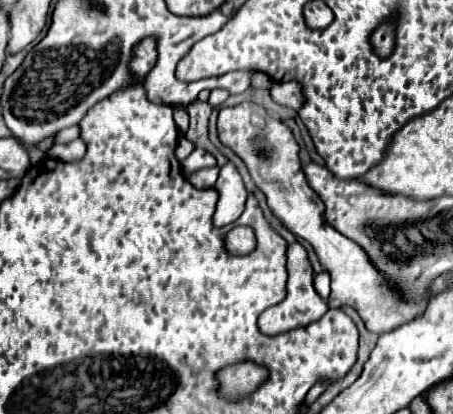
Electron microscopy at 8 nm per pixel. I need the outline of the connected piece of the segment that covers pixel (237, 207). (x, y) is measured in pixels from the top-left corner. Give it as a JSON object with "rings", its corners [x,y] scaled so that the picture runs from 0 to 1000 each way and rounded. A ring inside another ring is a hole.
{"rings":[[[499,391],[486,406],[477,459],[481,459],[486,478],[477,493],[477,512],[468,522],[468,541],[477,551],[490,551],[490,546],[512,541],[517,531],[525,531],[525,522],[539,512],[539,488],[547,473],[539,440],[512,391]]]}

